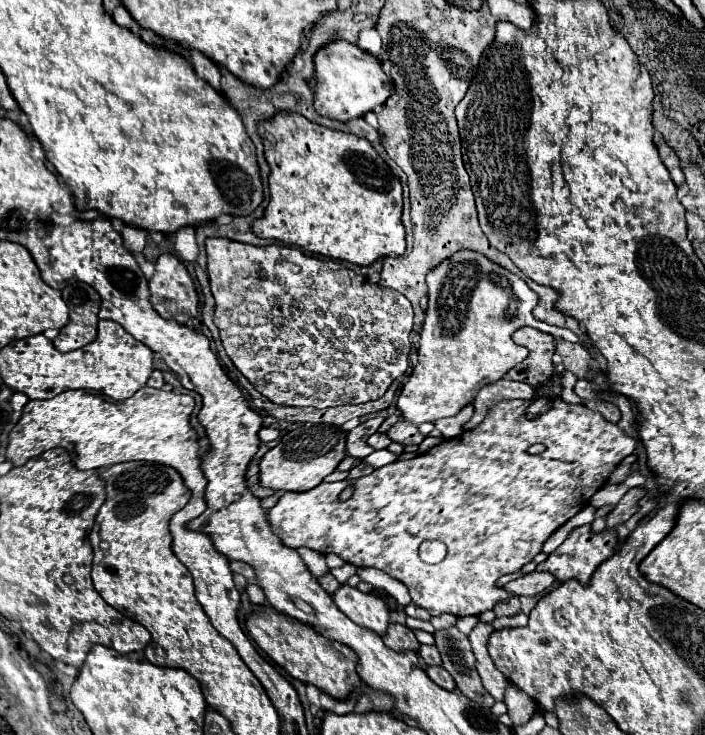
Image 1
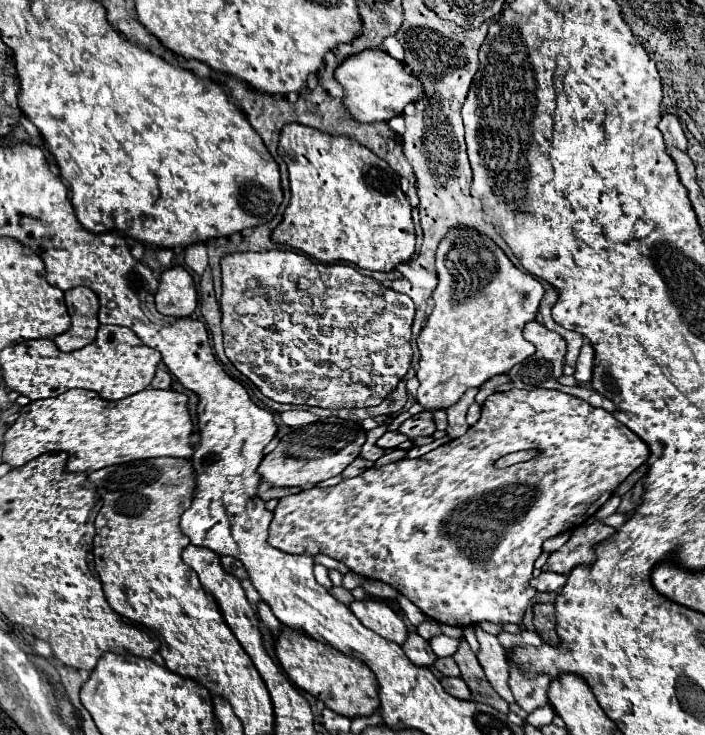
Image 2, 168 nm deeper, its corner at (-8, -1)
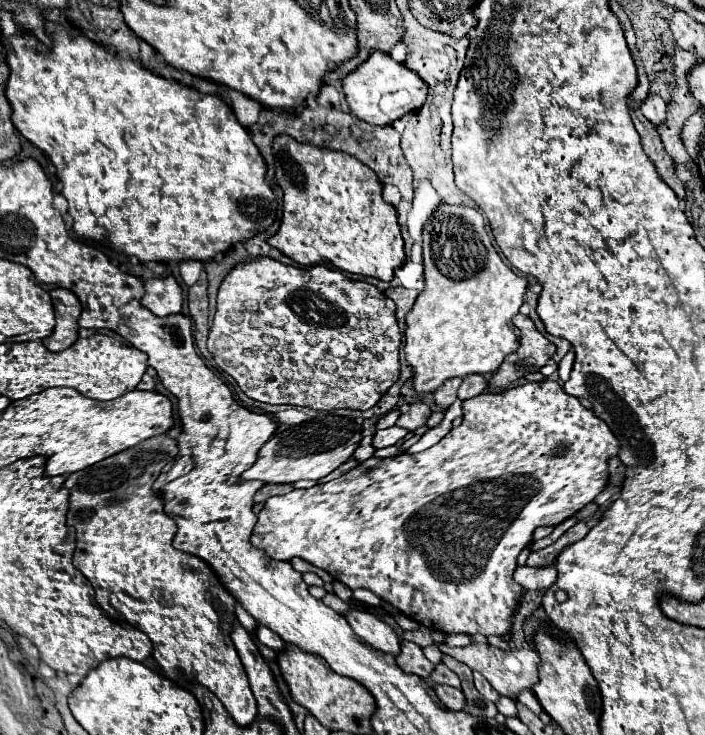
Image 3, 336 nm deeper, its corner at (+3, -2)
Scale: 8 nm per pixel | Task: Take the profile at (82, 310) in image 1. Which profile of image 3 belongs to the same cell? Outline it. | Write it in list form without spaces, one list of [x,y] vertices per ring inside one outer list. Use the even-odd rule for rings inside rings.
[[[54,288],[50,296],[56,310],[56,328],[48,338],[42,340],[42,344],[52,352],[62,352],[78,340],[78,318],[82,312],[82,304],[74,292],[64,288]]]

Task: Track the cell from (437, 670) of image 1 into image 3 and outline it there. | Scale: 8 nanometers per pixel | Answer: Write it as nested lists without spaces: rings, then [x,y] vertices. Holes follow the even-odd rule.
[[[440,684],[434,690],[436,690],[440,702],[446,708],[450,708],[450,710],[462,710],[464,708],[464,694],[462,694],[460,688],[452,688],[452,686],[442,686]]]

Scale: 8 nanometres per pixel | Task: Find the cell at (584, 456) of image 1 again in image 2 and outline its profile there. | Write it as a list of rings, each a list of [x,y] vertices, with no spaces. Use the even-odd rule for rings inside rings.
[[[511,389],[505,393],[493,393],[483,403],[479,421],[475,425],[471,425],[463,437],[457,437],[457,439],[437,447],[419,459],[401,459],[401,461],[395,461],[395,463],[389,463],[383,467],[371,467],[353,479],[343,479],[335,487],[327,487],[327,489],[313,487],[313,489],[301,491],[297,495],[289,495],[289,497],[279,499],[279,503],[273,511],[275,513],[273,521],[269,525],[269,545],[279,547],[279,551],[293,553],[293,555],[325,553],[325,555],[345,563],[349,567],[349,571],[355,575],[361,575],[365,579],[383,581],[383,583],[395,587],[401,595],[405,595],[429,619],[435,619],[437,623],[447,623],[447,625],[455,625],[455,627],[469,627],[469,625],[477,625],[481,621],[491,621],[491,623],[501,623],[501,625],[507,625],[507,623],[519,625],[529,601],[537,593],[529,585],[529,579],[533,577],[533,563],[543,551],[541,549],[543,541],[549,537],[555,537],[563,531],[573,531],[575,527],[585,523],[589,517],[593,517],[601,509],[601,505],[613,495],[613,491],[619,487],[619,483],[623,483],[629,473],[633,473],[639,465],[643,465],[647,461],[647,457],[649,457],[649,449],[635,433],[631,433],[623,423],[619,423],[605,409],[591,407],[587,401],[583,401],[579,397],[573,397],[573,395],[555,391],[555,389],[533,389],[533,391]],[[521,449],[537,449],[539,455],[527,463],[517,463],[517,465],[511,465],[507,469],[495,467],[495,461],[499,457],[513,453],[513,451],[521,451]]]

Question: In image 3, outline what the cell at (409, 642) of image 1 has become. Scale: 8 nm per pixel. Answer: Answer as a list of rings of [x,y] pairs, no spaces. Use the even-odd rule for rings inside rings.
[[[402,640],[400,646],[402,648],[400,648],[400,654],[396,656],[396,664],[408,674],[416,674],[420,678],[428,678],[432,668],[434,668],[434,664],[422,654],[422,648],[418,644],[406,642],[406,640]]]

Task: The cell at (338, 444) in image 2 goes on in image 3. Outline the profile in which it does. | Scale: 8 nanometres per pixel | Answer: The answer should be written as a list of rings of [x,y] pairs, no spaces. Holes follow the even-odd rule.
[[[326,414],[298,426],[278,428],[260,448],[258,460],[242,474],[244,480],[260,480],[266,484],[294,484],[298,480],[320,480],[344,464],[362,440],[358,422]]]

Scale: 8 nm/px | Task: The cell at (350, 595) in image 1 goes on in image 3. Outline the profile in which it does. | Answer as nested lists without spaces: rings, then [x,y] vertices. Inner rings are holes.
[[[348,610],[346,620],[352,626],[352,630],[372,648],[394,654],[394,656],[400,652],[400,640],[396,632],[386,622],[376,618],[374,614],[366,610]]]

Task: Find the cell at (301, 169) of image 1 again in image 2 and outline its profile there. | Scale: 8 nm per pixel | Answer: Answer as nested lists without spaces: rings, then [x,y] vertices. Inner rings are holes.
[[[291,123],[281,131],[279,155],[289,169],[291,203],[285,209],[281,225],[271,235],[273,243],[289,245],[321,263],[347,261],[367,271],[393,271],[399,263],[411,259],[415,253],[415,231],[409,199],[399,187],[399,175],[373,151],[355,139],[331,137],[317,129]]]

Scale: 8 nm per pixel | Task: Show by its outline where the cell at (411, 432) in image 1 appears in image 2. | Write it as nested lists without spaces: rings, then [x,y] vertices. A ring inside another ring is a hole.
[[[421,411],[417,415],[413,415],[411,419],[407,419],[401,427],[401,433],[405,433],[409,439],[415,437],[429,437],[435,433],[435,421],[433,421],[433,413],[431,411]]]

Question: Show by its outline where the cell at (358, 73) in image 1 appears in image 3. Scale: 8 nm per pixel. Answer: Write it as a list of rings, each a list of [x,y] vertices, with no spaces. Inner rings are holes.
[[[372,52],[364,64],[360,64],[342,80],[342,88],[350,112],[372,126],[392,124],[406,112],[418,110],[426,100],[426,84],[412,70],[394,62],[384,52]]]

